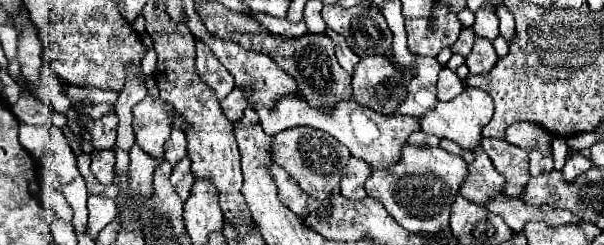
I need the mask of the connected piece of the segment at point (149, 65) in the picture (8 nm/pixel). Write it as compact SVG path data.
M147 49L145 55L141 57L141 71L145 77L151 77L155 73L155 63L157 63L157 55L153 49Z

